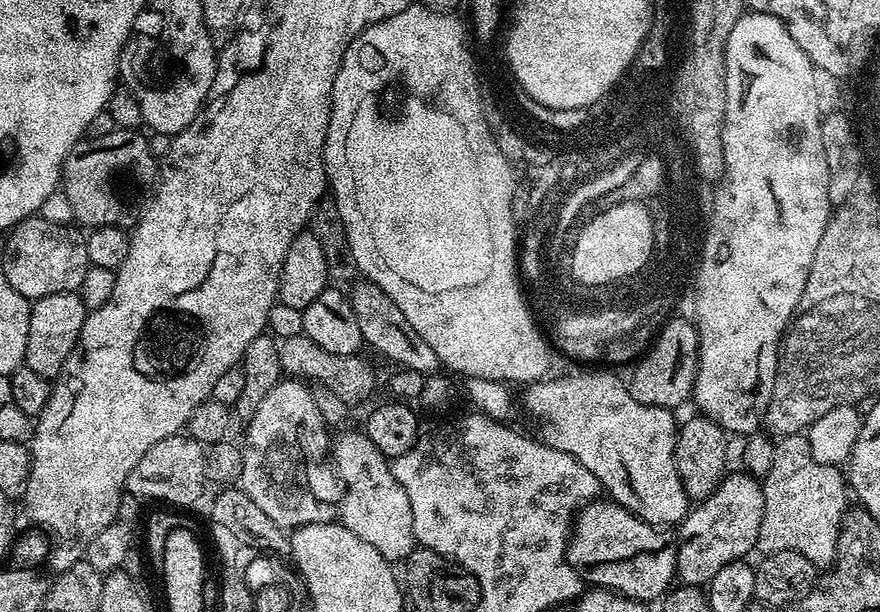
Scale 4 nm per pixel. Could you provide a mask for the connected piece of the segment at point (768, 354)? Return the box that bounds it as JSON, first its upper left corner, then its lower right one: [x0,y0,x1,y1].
[691,11,834,438]

